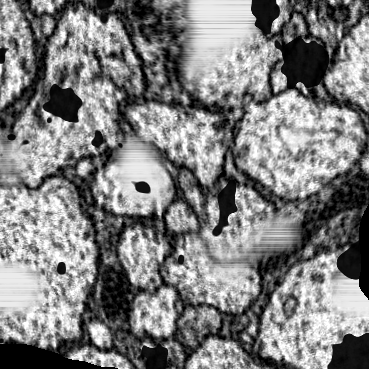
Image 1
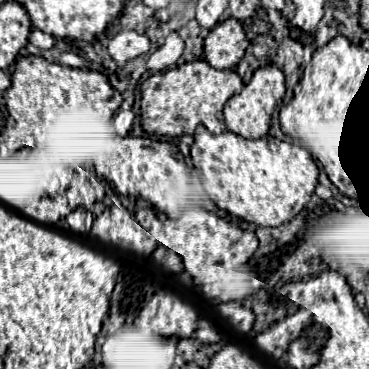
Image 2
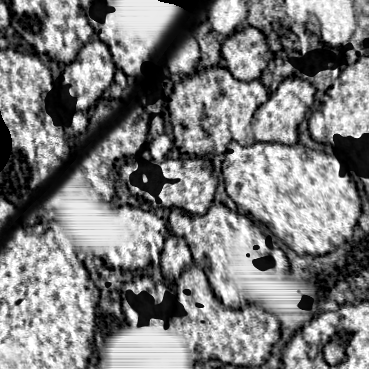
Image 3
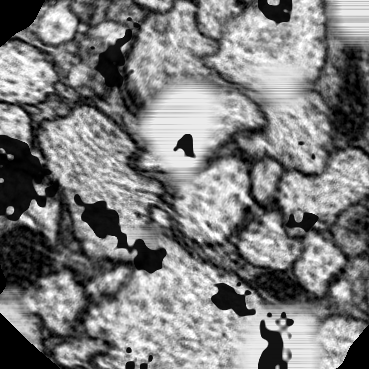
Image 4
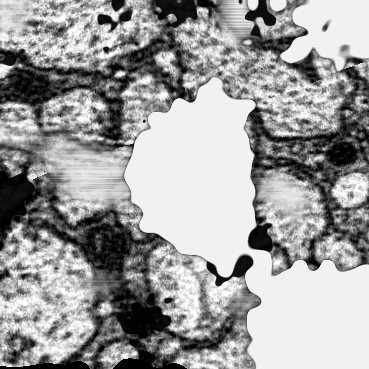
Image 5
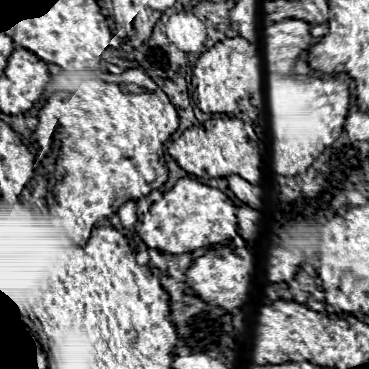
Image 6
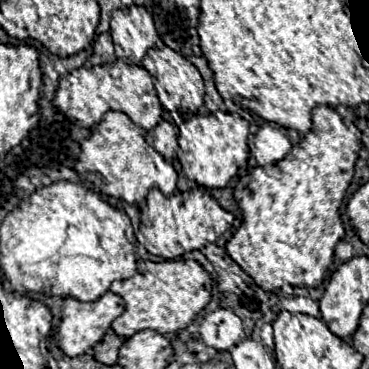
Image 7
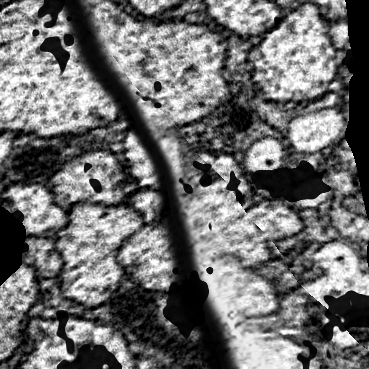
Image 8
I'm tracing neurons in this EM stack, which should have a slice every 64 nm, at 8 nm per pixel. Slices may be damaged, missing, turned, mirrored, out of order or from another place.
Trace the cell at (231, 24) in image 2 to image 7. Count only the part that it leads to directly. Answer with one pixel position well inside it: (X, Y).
(145, 354)

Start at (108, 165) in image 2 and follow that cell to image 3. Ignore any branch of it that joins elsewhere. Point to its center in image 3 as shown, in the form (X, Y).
(186, 181)

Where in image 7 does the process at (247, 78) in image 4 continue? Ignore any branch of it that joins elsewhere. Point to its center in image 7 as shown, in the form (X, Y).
(67, 240)

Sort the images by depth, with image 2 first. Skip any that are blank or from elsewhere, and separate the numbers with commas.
2, 3, 4, 1, 8, 6, 5, 7

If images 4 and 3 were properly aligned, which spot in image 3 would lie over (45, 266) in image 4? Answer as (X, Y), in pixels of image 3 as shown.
(13, 194)

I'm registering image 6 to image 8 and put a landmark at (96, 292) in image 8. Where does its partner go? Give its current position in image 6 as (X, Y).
(284, 254)

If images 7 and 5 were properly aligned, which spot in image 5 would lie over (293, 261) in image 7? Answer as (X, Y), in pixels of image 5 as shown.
(323, 94)

